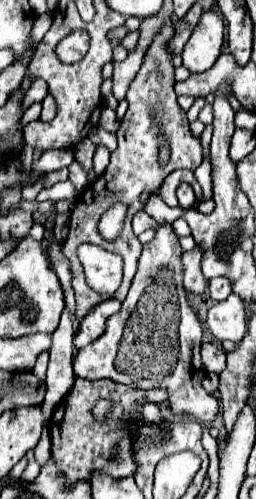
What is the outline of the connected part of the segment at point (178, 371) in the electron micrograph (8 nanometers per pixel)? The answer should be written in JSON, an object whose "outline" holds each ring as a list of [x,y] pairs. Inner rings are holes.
{"outline":[[[169,223],[157,225],[153,241],[143,245],[127,299],[121,303],[121,309],[107,319],[105,333],[77,351],[73,373],[75,377],[91,381],[115,379],[117,383],[141,389],[161,387],[169,393],[167,401],[175,415],[191,415],[199,423],[211,423],[219,413],[219,403],[201,387],[205,377],[199,355],[203,329],[187,301],[181,255],[183,249],[173,227]],[[115,363],[131,363],[131,371],[115,371]],[[137,363],[141,363],[141,375]]]}

